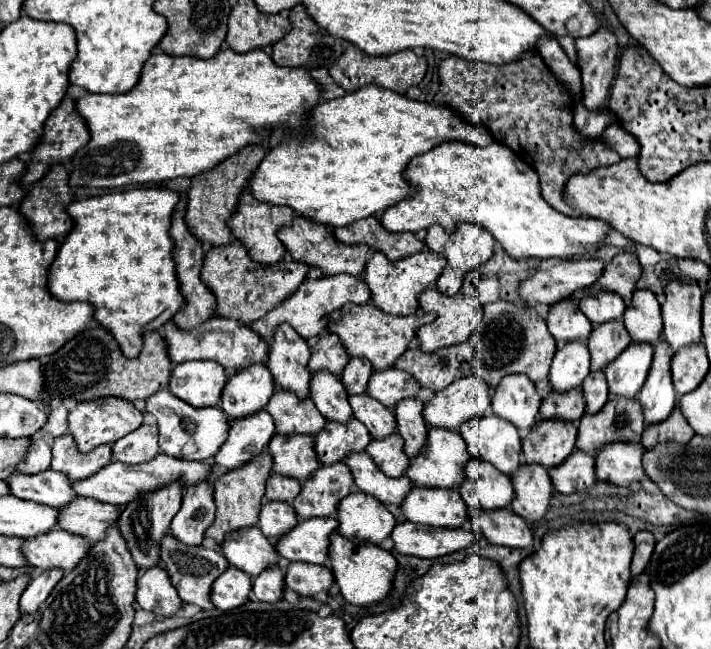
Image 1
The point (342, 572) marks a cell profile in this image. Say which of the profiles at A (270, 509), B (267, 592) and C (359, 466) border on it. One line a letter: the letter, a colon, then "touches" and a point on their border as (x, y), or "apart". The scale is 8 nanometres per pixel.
A: apart
B: apart
C: apart

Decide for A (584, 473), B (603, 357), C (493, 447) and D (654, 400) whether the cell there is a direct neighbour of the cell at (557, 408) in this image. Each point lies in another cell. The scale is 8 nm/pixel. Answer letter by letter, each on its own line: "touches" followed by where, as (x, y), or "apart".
A: apart
B: apart
C: apart
D: apart

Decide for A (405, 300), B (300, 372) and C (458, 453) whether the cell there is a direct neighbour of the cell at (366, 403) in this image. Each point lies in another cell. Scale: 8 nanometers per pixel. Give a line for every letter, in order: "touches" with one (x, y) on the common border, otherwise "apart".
A: apart
B: apart
C: apart

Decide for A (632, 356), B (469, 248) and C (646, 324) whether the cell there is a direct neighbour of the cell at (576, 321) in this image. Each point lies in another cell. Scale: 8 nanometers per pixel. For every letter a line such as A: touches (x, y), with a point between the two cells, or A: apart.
A: apart
B: apart
C: apart

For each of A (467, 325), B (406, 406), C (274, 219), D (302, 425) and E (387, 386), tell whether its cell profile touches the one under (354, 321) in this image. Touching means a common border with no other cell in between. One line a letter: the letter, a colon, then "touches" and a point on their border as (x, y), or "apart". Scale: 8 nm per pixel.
A: touches (428, 322)
B: apart
C: apart
D: apart
E: touches (383, 369)

